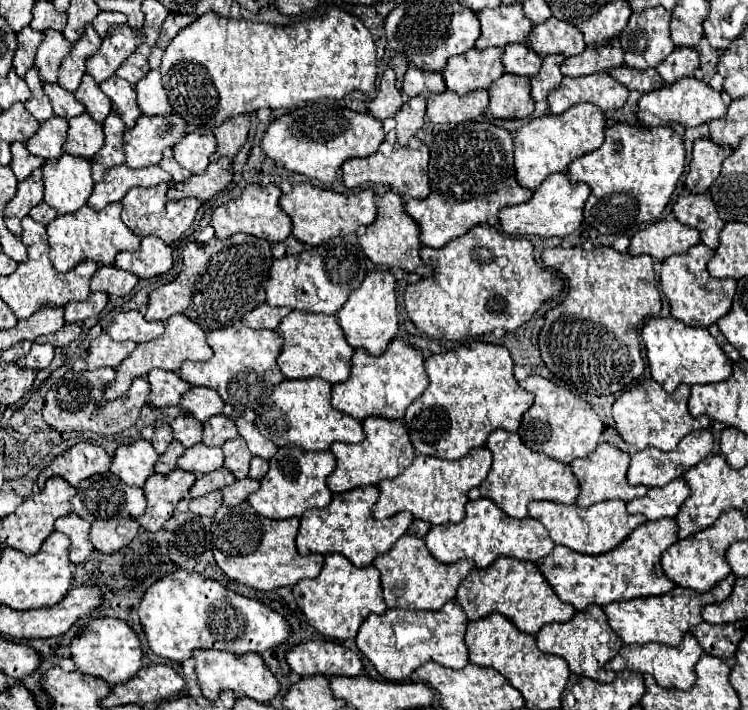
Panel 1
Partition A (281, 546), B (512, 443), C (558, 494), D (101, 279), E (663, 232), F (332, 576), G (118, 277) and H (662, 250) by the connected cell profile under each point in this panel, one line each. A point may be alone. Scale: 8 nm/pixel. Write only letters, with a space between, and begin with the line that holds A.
A
B C
D G
E H
F

